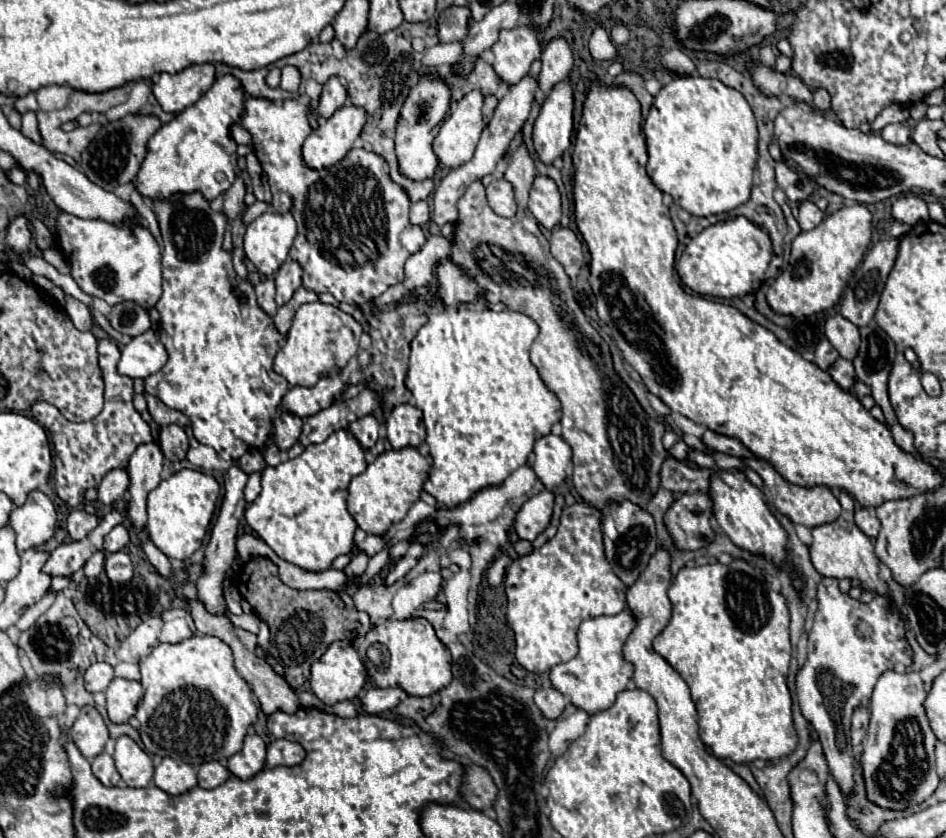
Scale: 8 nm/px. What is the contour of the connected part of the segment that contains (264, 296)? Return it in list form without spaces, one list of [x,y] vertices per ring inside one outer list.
[[[264,276],[258,284],[256,284],[256,296],[258,296],[258,304],[260,308],[268,314],[274,316],[276,314],[276,302],[274,302],[274,276]]]

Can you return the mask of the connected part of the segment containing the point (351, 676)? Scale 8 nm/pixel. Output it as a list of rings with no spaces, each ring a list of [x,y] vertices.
[[[342,640],[332,642],[328,646],[326,654],[322,654],[322,658],[318,662],[314,662],[314,666],[310,670],[312,670],[312,676],[310,676],[312,692],[326,706],[334,706],[334,704],[344,702],[344,700],[354,700],[358,696],[358,692],[362,690],[366,676],[368,676],[358,652],[354,650],[354,646],[350,642],[342,642]]]

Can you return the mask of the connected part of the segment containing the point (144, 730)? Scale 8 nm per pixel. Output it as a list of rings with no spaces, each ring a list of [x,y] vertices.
[[[196,634],[178,644],[158,644],[152,648],[152,652],[146,658],[140,660],[140,672],[142,672],[142,680],[140,680],[142,684],[126,678],[114,678],[110,682],[110,686],[106,688],[106,710],[108,710],[108,718],[116,724],[128,722],[136,714],[136,718],[140,720],[140,738],[144,742],[146,752],[158,754],[162,758],[170,756],[194,768],[200,768],[200,764],[210,760],[226,762],[230,754],[242,750],[244,736],[248,728],[256,722],[258,708],[252,700],[252,690],[248,682],[234,670],[234,656],[228,644],[224,644],[216,636],[196,636]]]

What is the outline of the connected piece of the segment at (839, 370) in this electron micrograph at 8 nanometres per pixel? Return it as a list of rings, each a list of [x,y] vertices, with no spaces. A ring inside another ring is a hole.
[[[838,358],[834,362],[834,366],[830,366],[828,374],[834,378],[834,382],[844,388],[844,390],[850,390],[854,386],[854,366],[850,360],[846,358]]]

